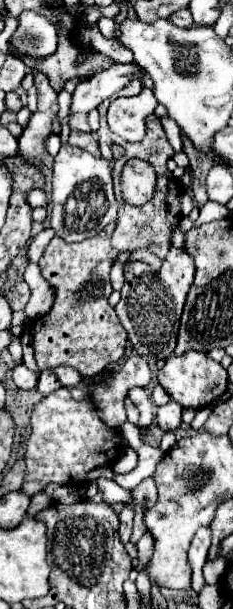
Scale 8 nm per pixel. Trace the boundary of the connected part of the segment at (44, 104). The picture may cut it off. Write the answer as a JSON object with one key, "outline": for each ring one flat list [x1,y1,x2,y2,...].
{"outline":[[35,73,35,87,39,91,39,109,31,115,29,127,19,135,19,153,27,161,53,165,53,157,45,151,45,139,51,133,51,121,57,113,57,93,49,87,43,73]]}

